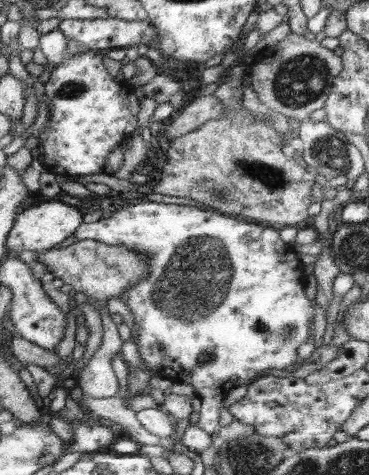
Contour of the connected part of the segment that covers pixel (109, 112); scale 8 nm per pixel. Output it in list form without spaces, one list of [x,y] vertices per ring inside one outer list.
[[[59,28],[40,38],[38,48],[54,69],[44,85],[44,94],[49,98],[49,116],[36,142],[41,144],[47,172],[64,176],[99,174],[107,156],[125,138],[130,139],[137,128],[139,99],[135,88],[109,76],[98,51],[67,54],[67,41]]]

